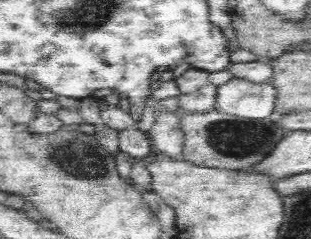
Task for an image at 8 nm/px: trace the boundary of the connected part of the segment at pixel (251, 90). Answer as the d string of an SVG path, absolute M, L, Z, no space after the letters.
M233 78L218 88L216 110L228 115L246 118L247 120L262 120L268 118L274 111L276 101L277 92L271 82L253 83L244 79Z

